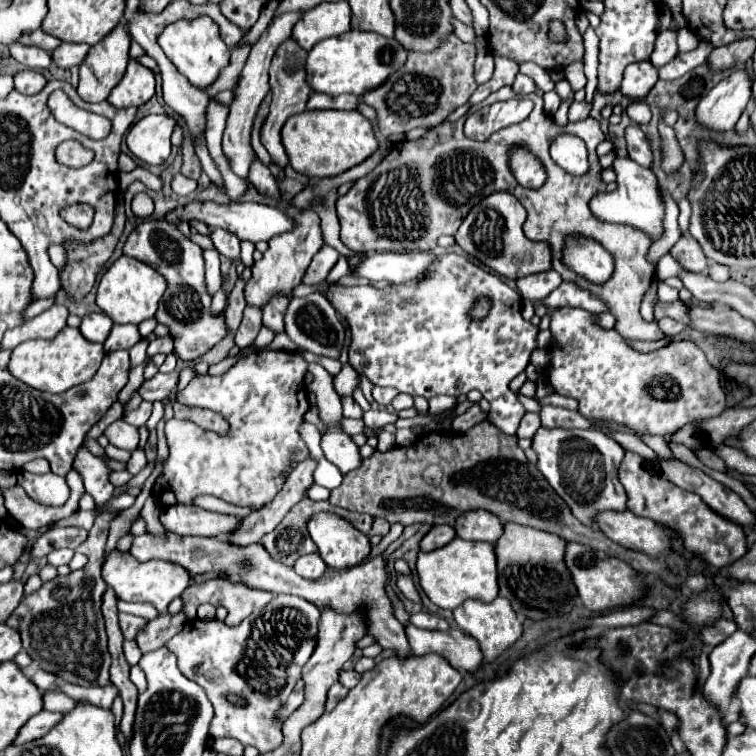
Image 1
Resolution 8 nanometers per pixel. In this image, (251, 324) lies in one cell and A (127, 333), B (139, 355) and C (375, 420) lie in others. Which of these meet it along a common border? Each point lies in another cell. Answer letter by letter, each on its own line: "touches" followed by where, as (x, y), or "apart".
A: apart
B: apart
C: apart

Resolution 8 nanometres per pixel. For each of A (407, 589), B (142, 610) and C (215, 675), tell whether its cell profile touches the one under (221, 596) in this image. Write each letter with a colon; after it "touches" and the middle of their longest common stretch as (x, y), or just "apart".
A: apart
B: apart
C: touches (255, 609)

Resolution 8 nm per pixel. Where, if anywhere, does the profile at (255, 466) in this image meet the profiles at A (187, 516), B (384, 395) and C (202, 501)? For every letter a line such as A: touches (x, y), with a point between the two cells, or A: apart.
A: touches (177, 503)
B: apart
C: touches (222, 499)

